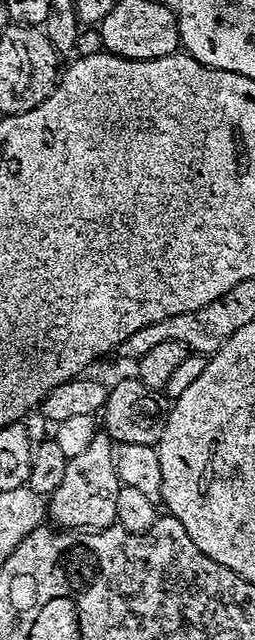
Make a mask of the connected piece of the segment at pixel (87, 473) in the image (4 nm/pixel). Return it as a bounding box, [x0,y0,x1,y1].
[48,432,119,530]

